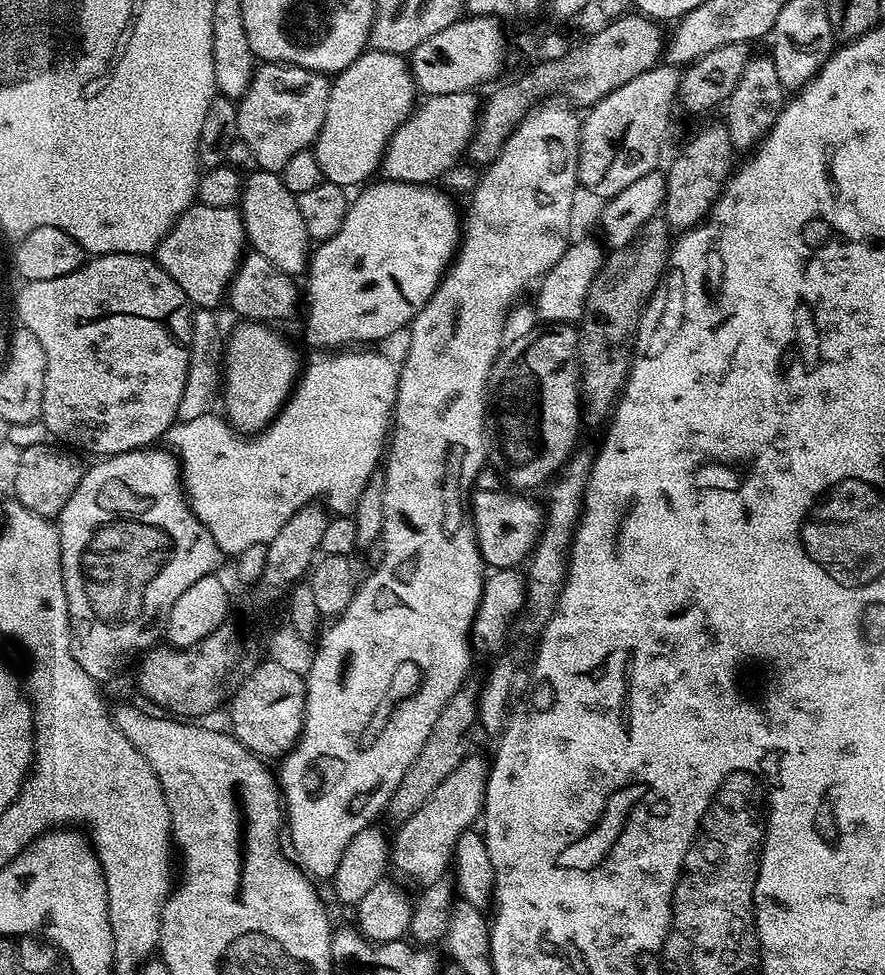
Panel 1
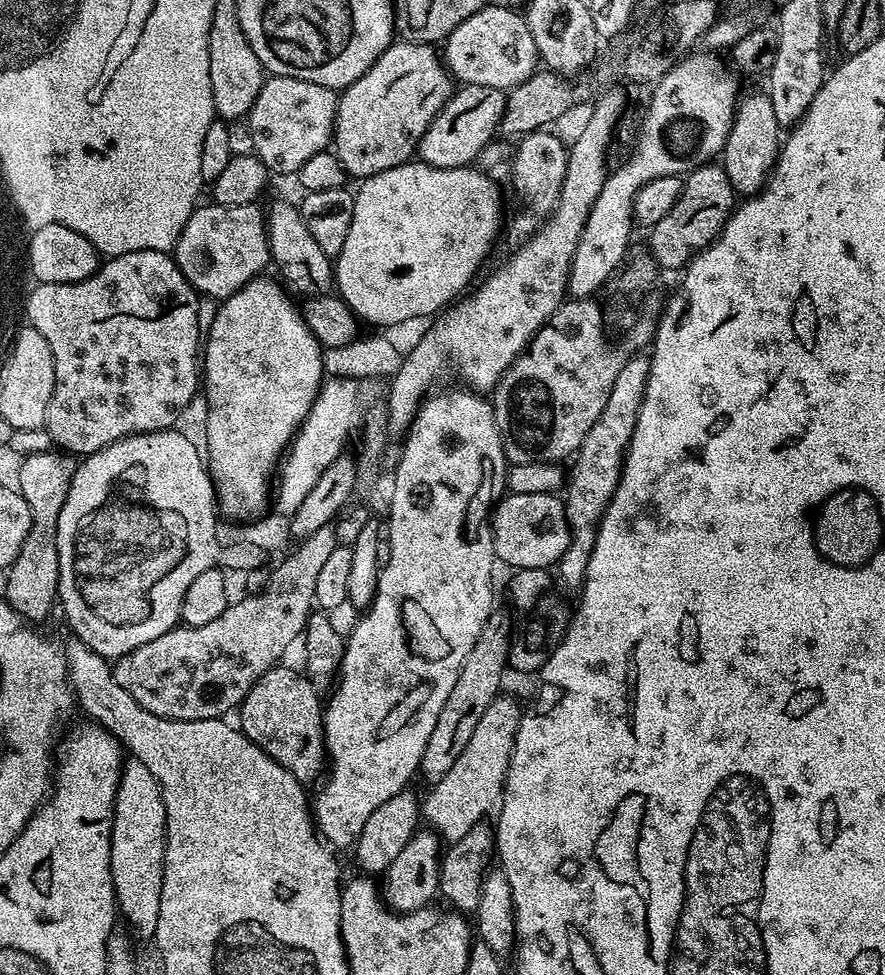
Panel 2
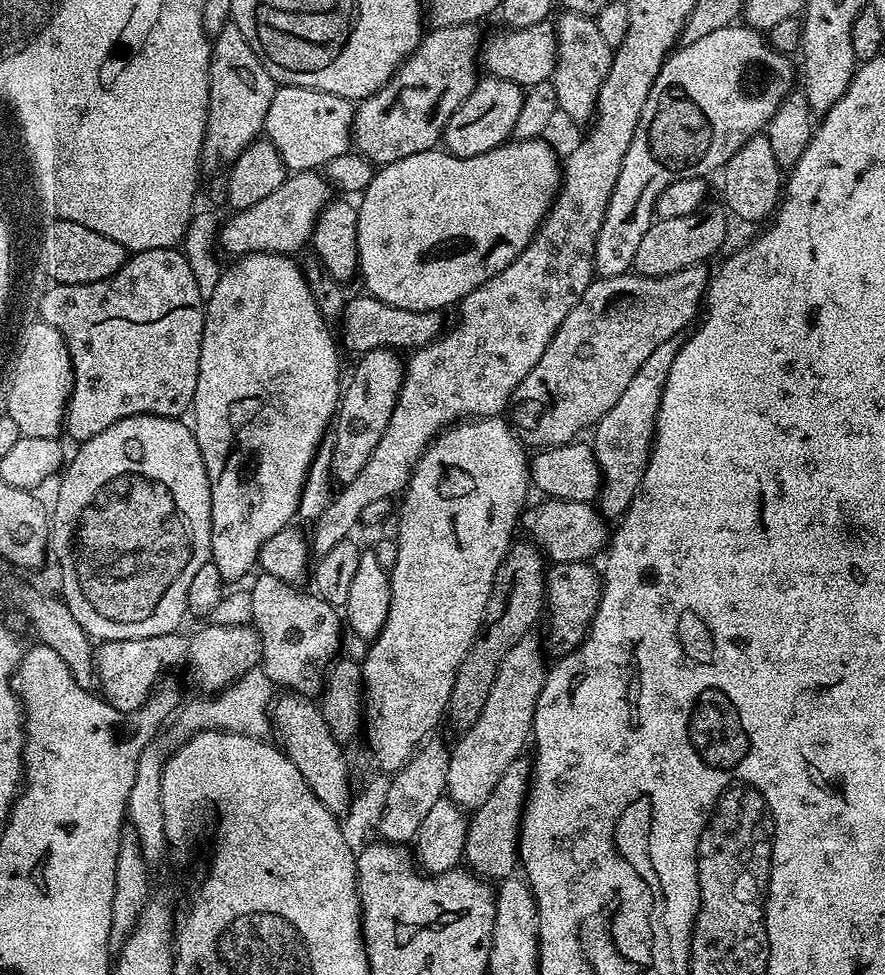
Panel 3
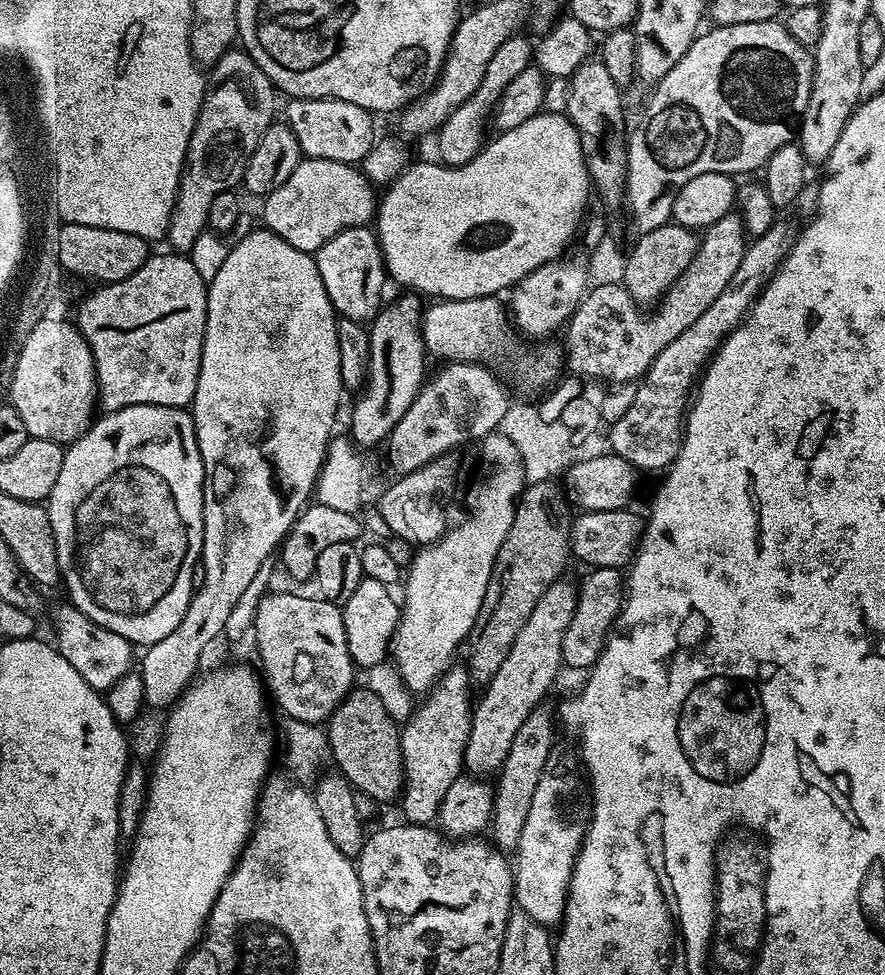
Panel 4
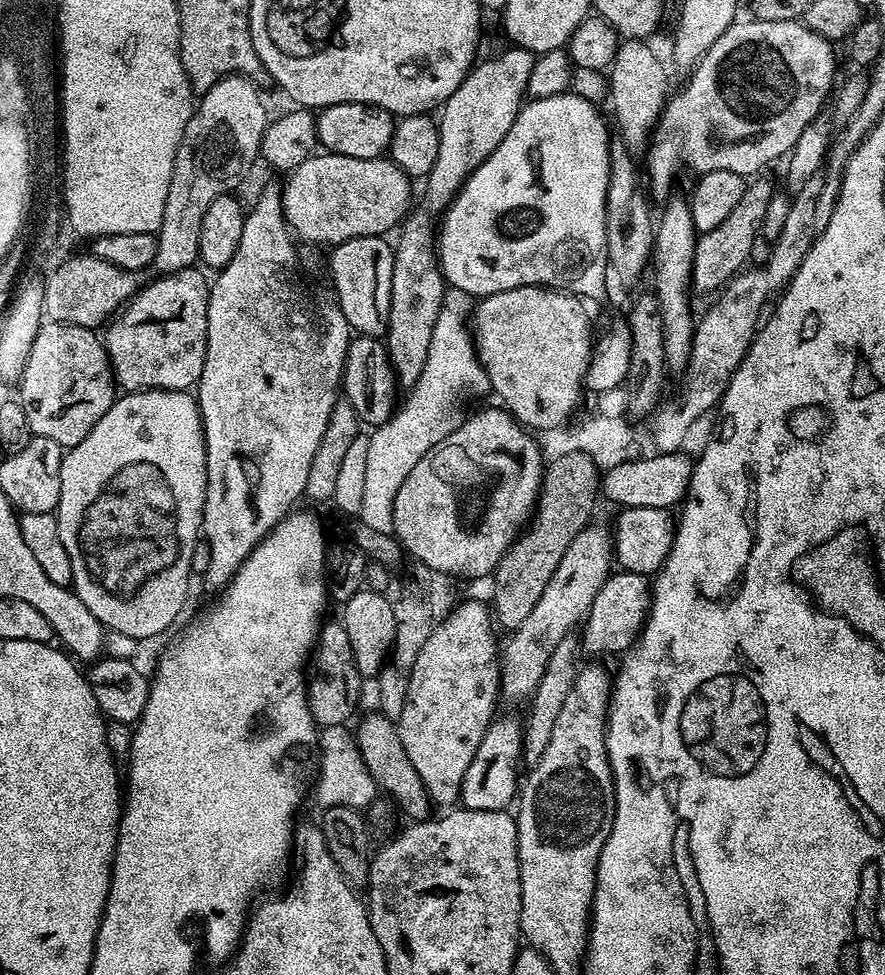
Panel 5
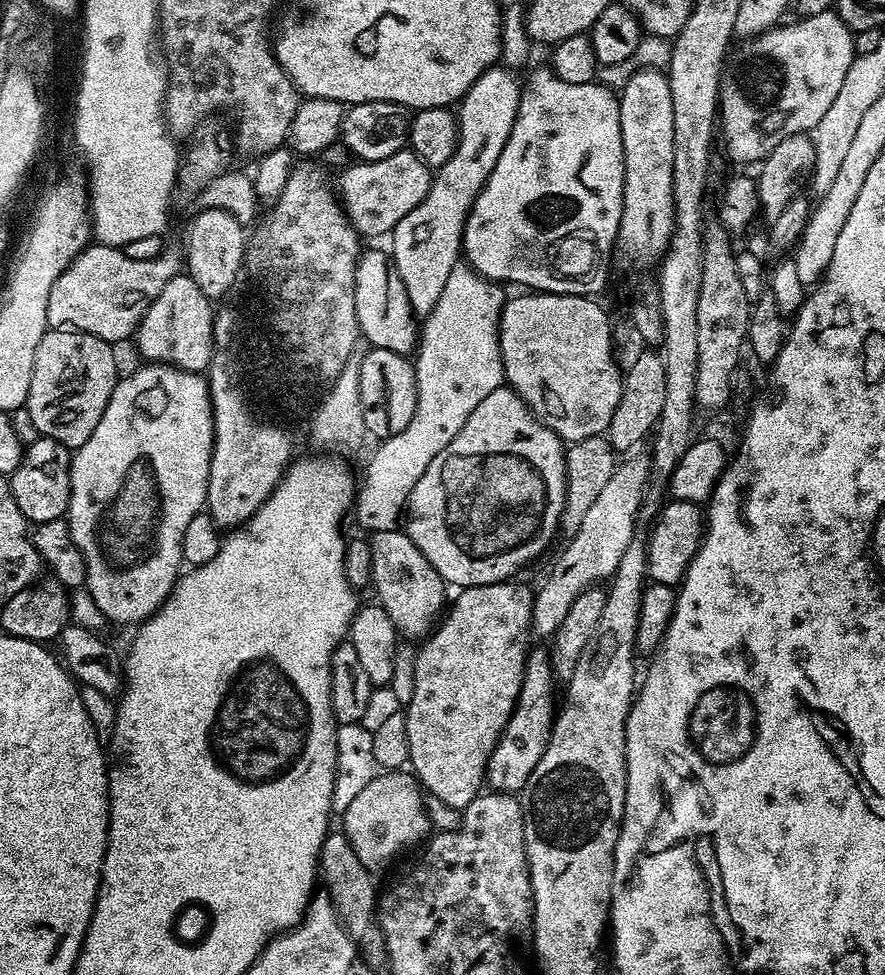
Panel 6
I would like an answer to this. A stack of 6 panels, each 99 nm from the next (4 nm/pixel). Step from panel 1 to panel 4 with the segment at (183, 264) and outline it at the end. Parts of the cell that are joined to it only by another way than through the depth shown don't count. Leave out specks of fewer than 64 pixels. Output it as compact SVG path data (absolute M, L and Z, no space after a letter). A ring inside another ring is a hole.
M304 158L294 170L294 174L290 174L290 178L286 178L282 186L278 186L278 190L263 197L262 204L264 204L263 227L278 234L278 238L286 238L286 242L290 242L294 250L315 254L321 246L330 242L330 238L334 238L334 234L347 228L362 228L371 225L378 207L378 192L372 181L357 165L330 162L326 158L313 160Z

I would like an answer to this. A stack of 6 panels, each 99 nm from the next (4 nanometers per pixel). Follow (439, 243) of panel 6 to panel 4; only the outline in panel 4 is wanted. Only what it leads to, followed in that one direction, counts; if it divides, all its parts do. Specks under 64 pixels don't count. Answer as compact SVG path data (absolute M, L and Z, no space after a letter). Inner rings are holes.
M517 34L510 37L494 52L490 62L487 63L486 74L483 75L478 90L466 102L458 106L457 110L450 114L450 118L446 118L444 125L435 133L436 152L440 155L437 156L439 163L449 166L465 164L473 160L484 147L486 143L484 127L490 124L491 114L500 100L502 90L510 84L515 74L521 73L531 65L534 48L531 42L529 44L523 36ZM400 294L397 300L383 305L370 321L368 333L368 379L352 408L352 444L361 449L383 445L398 426L402 414L410 410L410 402L420 392L426 379L426 349L420 333L425 305L416 294ZM421 303L421 304L420 304ZM364 447L364 448L363 448Z

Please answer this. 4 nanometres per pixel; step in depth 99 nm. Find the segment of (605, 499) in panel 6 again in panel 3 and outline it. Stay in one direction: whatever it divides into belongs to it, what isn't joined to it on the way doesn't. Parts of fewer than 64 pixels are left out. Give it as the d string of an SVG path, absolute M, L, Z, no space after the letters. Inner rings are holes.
M536 634L523 636L517 644L510 646L506 658L502 658L498 674L494 678L494 686L490 686L490 694L486 698L486 706L482 706L482 714L478 722L470 730L466 730L459 737L456 749L451 749L448 757L448 769L446 770L446 796L452 803L457 804L461 810L475 810L490 798L494 786L498 786L498 778L506 774L506 766L510 762L521 759L524 743L529 743L532 735L532 719L536 703L544 689L544 677L546 675L546 663L540 653L540 640Z

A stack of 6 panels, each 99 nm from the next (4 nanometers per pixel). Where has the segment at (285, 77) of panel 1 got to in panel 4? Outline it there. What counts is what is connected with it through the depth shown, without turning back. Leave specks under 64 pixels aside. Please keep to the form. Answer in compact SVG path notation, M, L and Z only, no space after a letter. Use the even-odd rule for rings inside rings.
M297 96L287 103L288 129L298 138L300 151L307 159L326 158L330 162L359 165L378 139L376 128L372 125L373 113L362 106L354 106L354 102Z

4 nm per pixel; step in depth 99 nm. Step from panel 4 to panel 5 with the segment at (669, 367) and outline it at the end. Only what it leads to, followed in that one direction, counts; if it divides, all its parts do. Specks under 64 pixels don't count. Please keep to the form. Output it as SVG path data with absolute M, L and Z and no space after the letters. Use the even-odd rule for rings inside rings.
M823 175L815 176L791 197L786 224L777 240L770 244L772 253L769 254L768 261L761 268L749 267L729 280L723 291L713 299L717 300L709 306L708 313L699 317L688 365L682 369L684 381L680 384L680 408L660 406L650 416L652 440L656 443L657 453L681 451L685 447L684 439L687 438L692 423L707 408L715 409L719 405L724 391L728 389L729 378L739 370L744 355L752 345L752 337L756 335L762 320L760 311L763 310L764 303L772 295L775 297L792 279L818 235L818 198L822 194L823 185Z

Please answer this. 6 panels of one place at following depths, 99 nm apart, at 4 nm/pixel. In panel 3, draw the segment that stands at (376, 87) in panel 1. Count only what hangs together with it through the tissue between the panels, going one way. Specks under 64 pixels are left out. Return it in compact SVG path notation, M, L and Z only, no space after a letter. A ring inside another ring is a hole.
M459 24L449 28L433 27L423 33L420 45L404 59L400 69L374 94L355 105L352 118L352 144L355 151L371 160L373 165L383 166L398 162L398 158L410 158L410 154L425 152L441 143L450 114L470 98L478 79L478 57L482 52L482 35L476 24Z

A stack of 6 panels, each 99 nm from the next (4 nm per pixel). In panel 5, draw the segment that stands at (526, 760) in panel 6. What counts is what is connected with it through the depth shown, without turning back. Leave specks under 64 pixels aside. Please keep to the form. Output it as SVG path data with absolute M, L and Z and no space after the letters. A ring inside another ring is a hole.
M502 716L493 719L492 725L486 730L486 734L478 746L478 754L474 754L474 762L470 762L470 766L466 770L466 778L462 778L459 803L470 810L503 812L517 799L518 776L516 780L516 771L522 768L522 724L517 717L515 720L512 716Z

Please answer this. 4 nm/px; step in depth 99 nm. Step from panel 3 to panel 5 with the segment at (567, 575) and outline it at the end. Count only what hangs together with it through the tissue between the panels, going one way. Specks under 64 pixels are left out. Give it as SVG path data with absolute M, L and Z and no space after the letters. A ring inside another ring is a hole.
M623 570L613 571L602 590L598 590L588 615L582 621L584 633L579 633L578 640L583 651L585 648L592 658L600 658L603 652L627 652L639 637L644 621L648 618L648 605L651 599L652 584L649 577Z

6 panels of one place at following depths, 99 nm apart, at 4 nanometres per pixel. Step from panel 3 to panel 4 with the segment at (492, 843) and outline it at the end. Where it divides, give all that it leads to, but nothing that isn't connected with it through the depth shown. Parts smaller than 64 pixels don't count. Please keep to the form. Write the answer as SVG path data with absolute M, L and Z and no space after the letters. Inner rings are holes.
M541 702L534 710L530 710L530 714L526 714L526 722L522 722L518 734L514 734L514 742L510 742L510 750L494 780L496 797L490 825L491 843L501 850L516 849L522 838L522 826L526 826L526 814L530 814L534 790L544 771L550 767L551 760L548 759L556 744L556 728L558 729L557 713L548 702Z

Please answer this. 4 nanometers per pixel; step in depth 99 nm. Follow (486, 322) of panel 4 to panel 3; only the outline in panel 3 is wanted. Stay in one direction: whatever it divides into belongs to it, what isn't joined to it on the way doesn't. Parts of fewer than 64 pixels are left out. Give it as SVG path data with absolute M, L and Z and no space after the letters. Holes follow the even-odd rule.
M359 295L354 297L353 300L351 297L345 303L338 317L338 325L340 324L338 340L345 353L348 351L363 354L375 348L415 350L435 340L437 336L441 335L442 329L445 327L443 315L440 312L402 310L398 306L390 306L381 300L375 300L370 295Z

